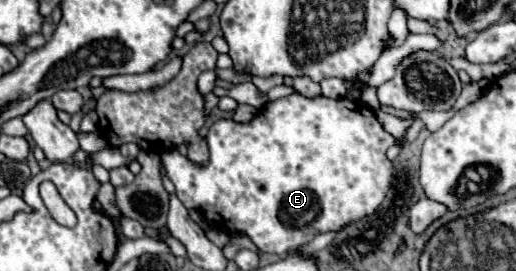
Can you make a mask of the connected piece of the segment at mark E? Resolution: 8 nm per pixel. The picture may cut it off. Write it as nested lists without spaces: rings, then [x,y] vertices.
[[[291,94],[287,98],[279,98],[273,100],[269,104],[265,104],[255,116],[253,120],[239,124],[235,120],[217,120],[207,134],[207,144],[209,144],[209,164],[207,168],[199,168],[193,162],[189,162],[185,156],[181,156],[177,150],[167,150],[161,154],[161,162],[165,168],[167,178],[175,184],[177,188],[177,198],[183,202],[185,208],[193,208],[193,210],[201,210],[203,216],[207,218],[207,222],[217,228],[223,230],[227,234],[245,234],[251,238],[251,242],[261,250],[261,252],[269,252],[269,254],[287,254],[289,250],[313,240],[317,234],[323,232],[339,232],[343,230],[347,224],[359,222],[365,216],[371,216],[381,202],[385,200],[387,192],[393,188],[393,174],[395,174],[395,166],[393,162],[387,158],[387,150],[389,146],[395,144],[395,138],[385,132],[385,128],[377,122],[375,114],[359,100],[347,100],[347,98],[325,98],[325,96],[317,96],[317,98],[305,98],[301,94]]]

